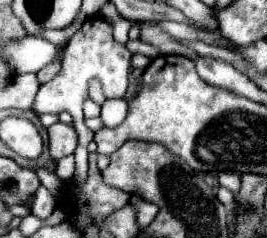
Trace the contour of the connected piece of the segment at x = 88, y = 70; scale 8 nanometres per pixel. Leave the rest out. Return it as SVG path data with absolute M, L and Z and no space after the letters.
M93 20L93 22L85 22L81 26L81 30L69 40L65 54L63 54L63 70L49 80L47 84L41 84L35 104L33 104L33 112L35 114L61 114L61 112L69 112L75 118L75 130L79 134L79 144L75 150L75 176L73 176L73 184L75 184L75 192L81 192L85 180L87 180L87 146L93 140L93 132L85 126L85 118L83 118L83 102L89 98L89 80L97 78L103 86L103 94L105 98L123 98L125 90L127 90L127 78L129 78L129 68L131 68L130 59L132 53L127 50L124 45L113 44L113 34L111 34L111 24L103 22L103 20Z

